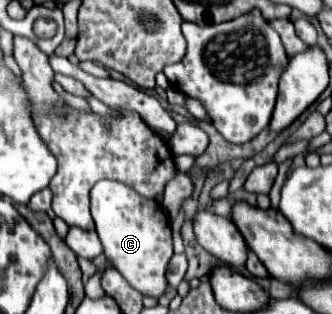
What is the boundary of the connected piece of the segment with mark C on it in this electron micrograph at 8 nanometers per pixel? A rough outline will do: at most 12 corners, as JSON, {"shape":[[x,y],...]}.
{"shape":[[118,184],[92,188],[108,262],[160,298],[174,254],[164,208]]}

